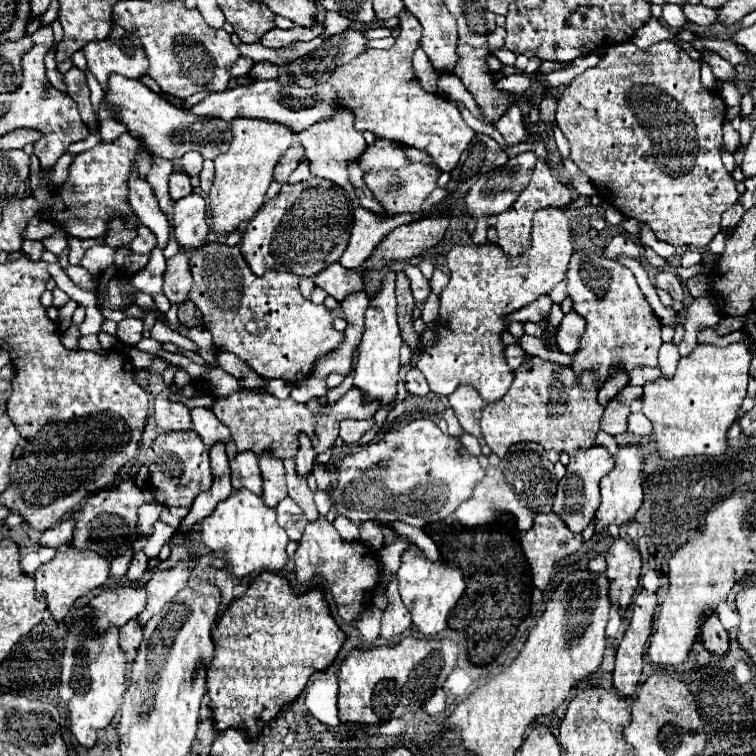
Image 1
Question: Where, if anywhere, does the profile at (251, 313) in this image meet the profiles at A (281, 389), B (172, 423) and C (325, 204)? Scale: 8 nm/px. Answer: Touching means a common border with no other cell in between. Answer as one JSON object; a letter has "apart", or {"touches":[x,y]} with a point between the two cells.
{"A":{"touches":[280,379]},"B":"apart","C":{"touches":[264,272]}}

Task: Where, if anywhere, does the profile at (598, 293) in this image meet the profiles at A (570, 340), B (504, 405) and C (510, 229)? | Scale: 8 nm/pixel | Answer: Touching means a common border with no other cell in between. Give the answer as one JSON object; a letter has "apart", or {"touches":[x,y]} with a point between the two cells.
{"A":{"touches":[583,328]},"B":{"touches":[573,372]},"C":"apart"}

